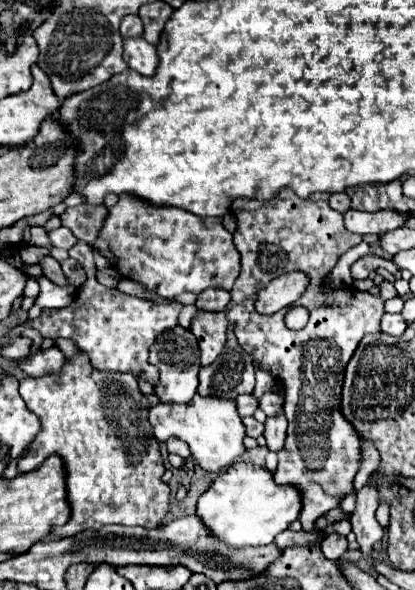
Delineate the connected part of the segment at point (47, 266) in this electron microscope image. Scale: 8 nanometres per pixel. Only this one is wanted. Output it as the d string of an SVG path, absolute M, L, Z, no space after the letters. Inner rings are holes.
M44 258L44 260L40 262L40 266L42 266L42 270L44 270L44 274L46 274L46 278L48 278L50 282L54 282L54 284L58 284L58 286L68 286L68 280L66 280L66 276L64 276L58 260L54 260L54 258Z

